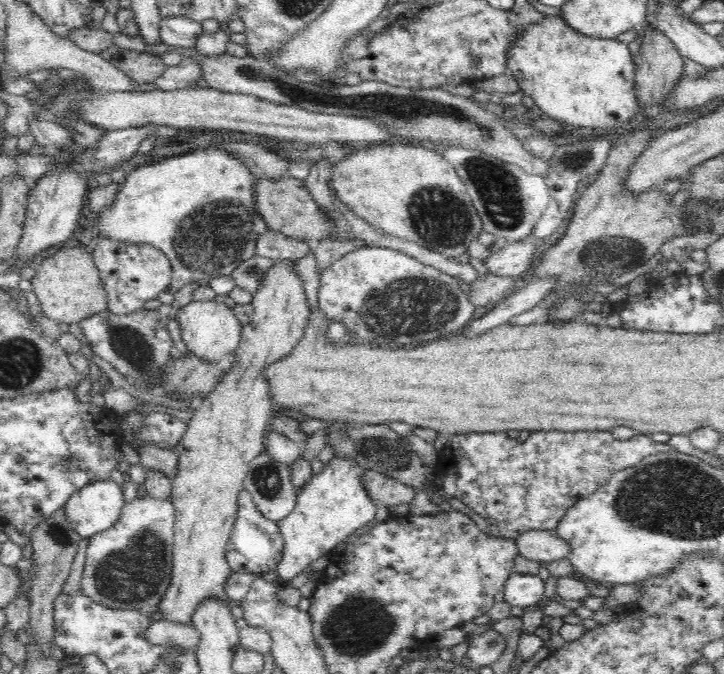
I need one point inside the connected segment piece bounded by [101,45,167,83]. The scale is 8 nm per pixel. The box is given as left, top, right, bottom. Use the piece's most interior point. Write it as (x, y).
(140, 67)

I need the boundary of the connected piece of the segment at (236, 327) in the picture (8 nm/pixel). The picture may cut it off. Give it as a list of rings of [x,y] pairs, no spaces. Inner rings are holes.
[[[190,300],[170,315],[176,320],[180,336],[188,351],[194,351],[208,359],[224,360],[228,353],[234,352],[241,341],[243,326],[234,316],[233,309],[214,300]]]

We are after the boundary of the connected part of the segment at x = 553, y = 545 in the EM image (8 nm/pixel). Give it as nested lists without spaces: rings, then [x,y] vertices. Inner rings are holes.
[[[551,531],[524,532],[515,542],[519,556],[538,565],[562,560],[568,554],[568,547]]]

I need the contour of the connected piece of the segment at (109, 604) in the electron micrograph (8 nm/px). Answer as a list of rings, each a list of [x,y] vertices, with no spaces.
[[[145,496],[126,504],[120,519],[112,528],[92,536],[85,552],[82,570],[81,593],[98,606],[112,611],[134,611],[147,616],[156,611],[161,598],[168,590],[172,578],[173,538],[175,515],[171,501],[160,502]]]

